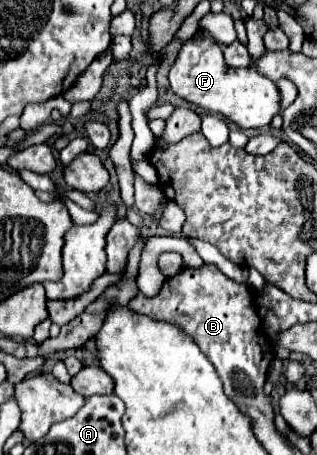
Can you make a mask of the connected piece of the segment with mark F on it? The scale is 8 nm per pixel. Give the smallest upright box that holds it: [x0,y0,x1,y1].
[170,37,280,129]

